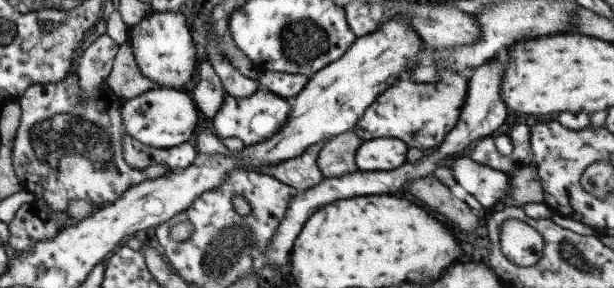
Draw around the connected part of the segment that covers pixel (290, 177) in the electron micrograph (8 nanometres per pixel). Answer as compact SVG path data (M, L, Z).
M329 139L305 147L304 151L294 159L283 161L275 166L248 168L247 171L267 174L297 190L306 190L309 186L313 187L323 181L324 177L316 165L316 158L321 146L327 140Z

